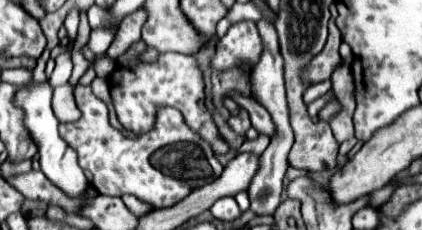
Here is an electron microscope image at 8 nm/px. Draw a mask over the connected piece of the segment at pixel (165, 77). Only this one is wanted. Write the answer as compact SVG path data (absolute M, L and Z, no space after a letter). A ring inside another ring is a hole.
M142 40L134 42L118 60L116 70L110 74L108 86L112 104L116 108L120 124L136 134L144 134L152 130L156 124L156 114L162 106L170 106L182 112L186 126L192 128L200 138L204 138L214 154L226 154L228 144L220 138L218 126L208 108L204 108L204 78L200 76L200 66L196 58L186 58L182 54L160 54L154 62L144 62L140 56L146 50Z

